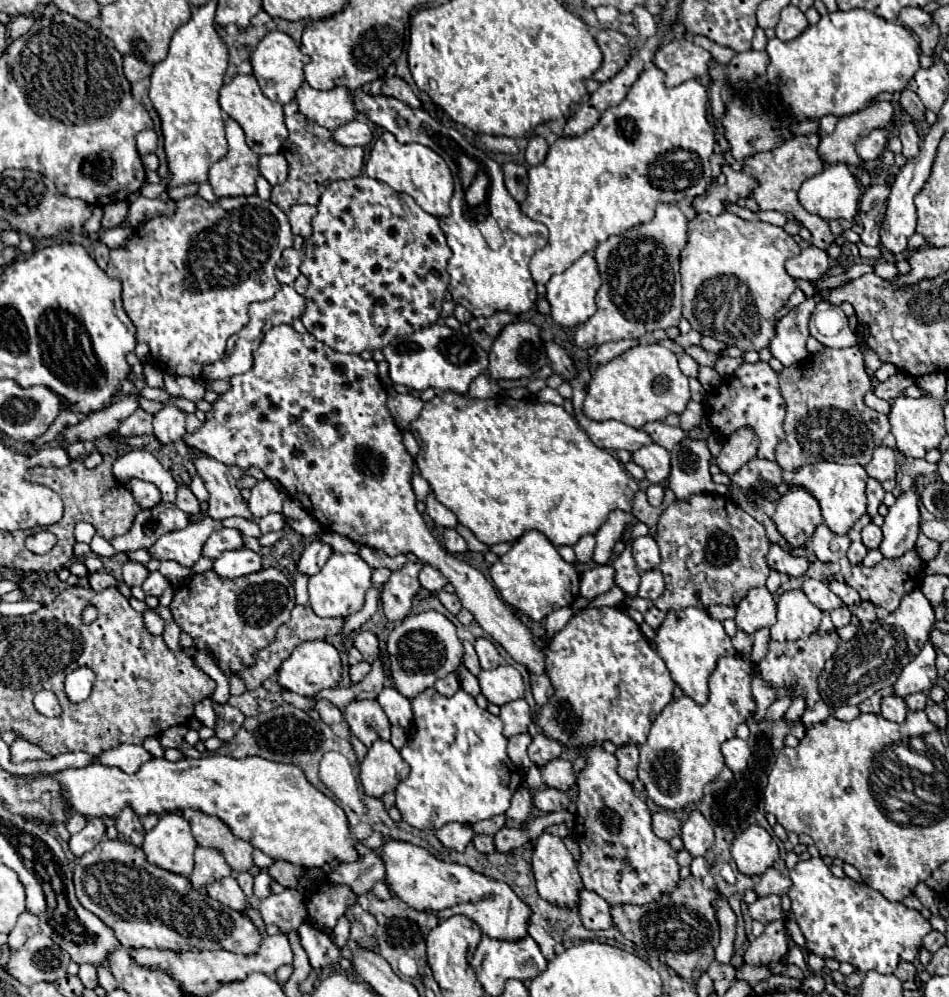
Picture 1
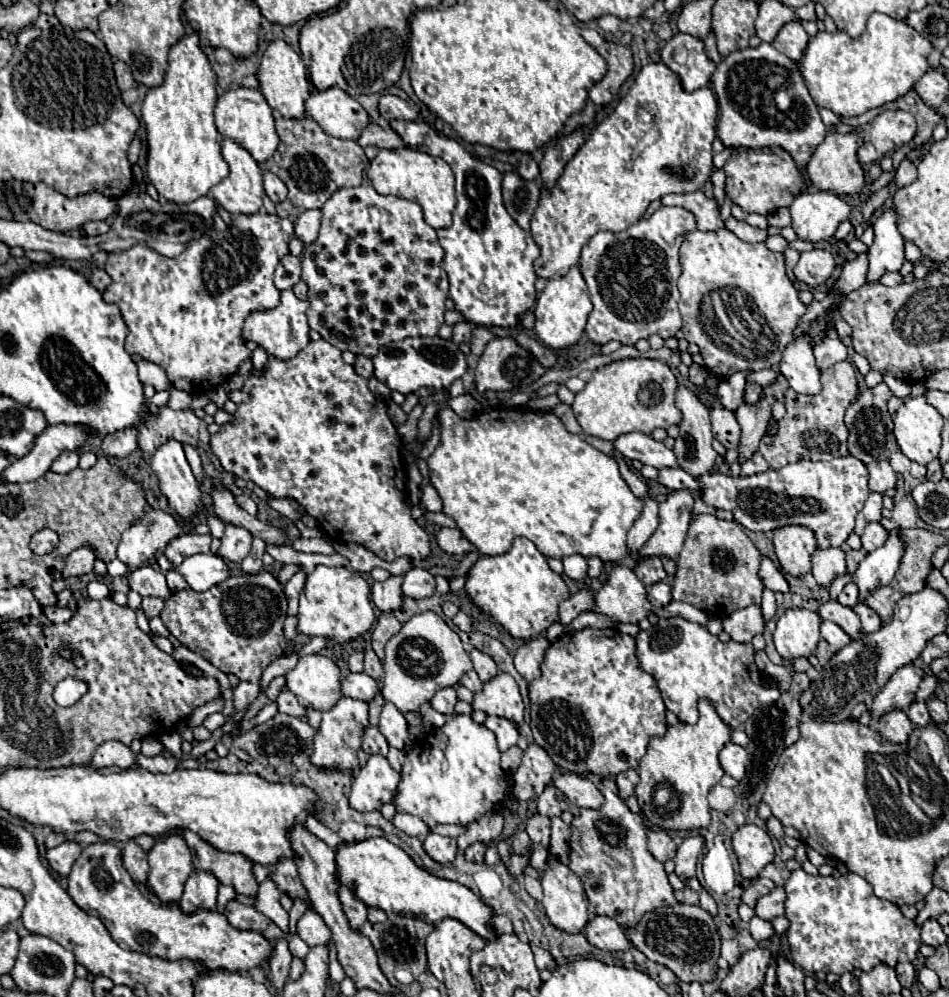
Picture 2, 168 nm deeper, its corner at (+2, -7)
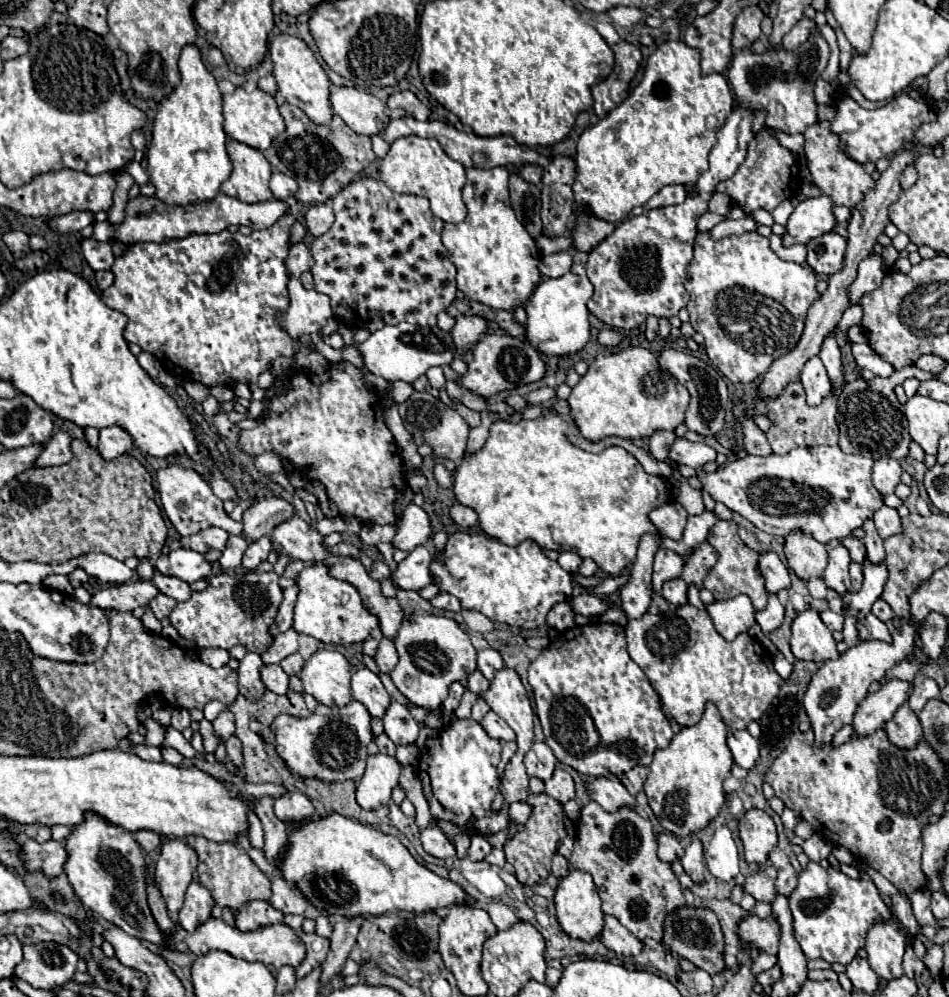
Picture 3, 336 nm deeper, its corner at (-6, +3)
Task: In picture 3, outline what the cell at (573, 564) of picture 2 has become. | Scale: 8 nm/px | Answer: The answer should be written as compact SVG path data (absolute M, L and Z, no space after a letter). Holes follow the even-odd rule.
M560 552L560 556L558 556L558 564L560 564L566 572L570 572L570 574L576 574L576 572L578 572L580 562L582 562L582 558L580 558L576 552Z

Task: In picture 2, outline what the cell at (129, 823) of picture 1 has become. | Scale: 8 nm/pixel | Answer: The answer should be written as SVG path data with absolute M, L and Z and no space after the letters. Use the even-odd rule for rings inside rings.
M134 838L124 842L122 850L122 860L124 868L130 872L130 876L138 882L146 882L146 872L148 872L148 858L146 852L134 842Z

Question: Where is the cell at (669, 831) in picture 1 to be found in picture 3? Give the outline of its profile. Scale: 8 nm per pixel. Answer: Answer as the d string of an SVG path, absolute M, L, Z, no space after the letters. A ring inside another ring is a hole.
M660 834L658 836L658 858L662 862L680 860L684 854L684 846L678 842L674 834Z

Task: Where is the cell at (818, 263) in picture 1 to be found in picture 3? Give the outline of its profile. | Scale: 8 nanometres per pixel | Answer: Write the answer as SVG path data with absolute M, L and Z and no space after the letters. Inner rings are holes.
M838 232L822 234L808 244L808 264L816 274L832 276L844 268L846 238Z

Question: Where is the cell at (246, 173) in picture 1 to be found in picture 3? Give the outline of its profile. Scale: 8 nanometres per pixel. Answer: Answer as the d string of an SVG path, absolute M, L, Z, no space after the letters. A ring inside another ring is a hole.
M228 140L226 148L232 162L232 174L222 184L222 192L226 196L238 198L244 204L270 200L272 194L268 182L270 182L272 166L264 158L264 154L236 140Z

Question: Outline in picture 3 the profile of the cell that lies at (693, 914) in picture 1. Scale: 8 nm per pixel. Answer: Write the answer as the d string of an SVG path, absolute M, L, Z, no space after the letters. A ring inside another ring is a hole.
M678 908L676 912L668 914L664 924L664 940L662 944L676 952L678 956L690 960L700 970L706 970L710 976L722 972L726 968L724 964L724 936L718 924L718 918L712 910L706 908Z

